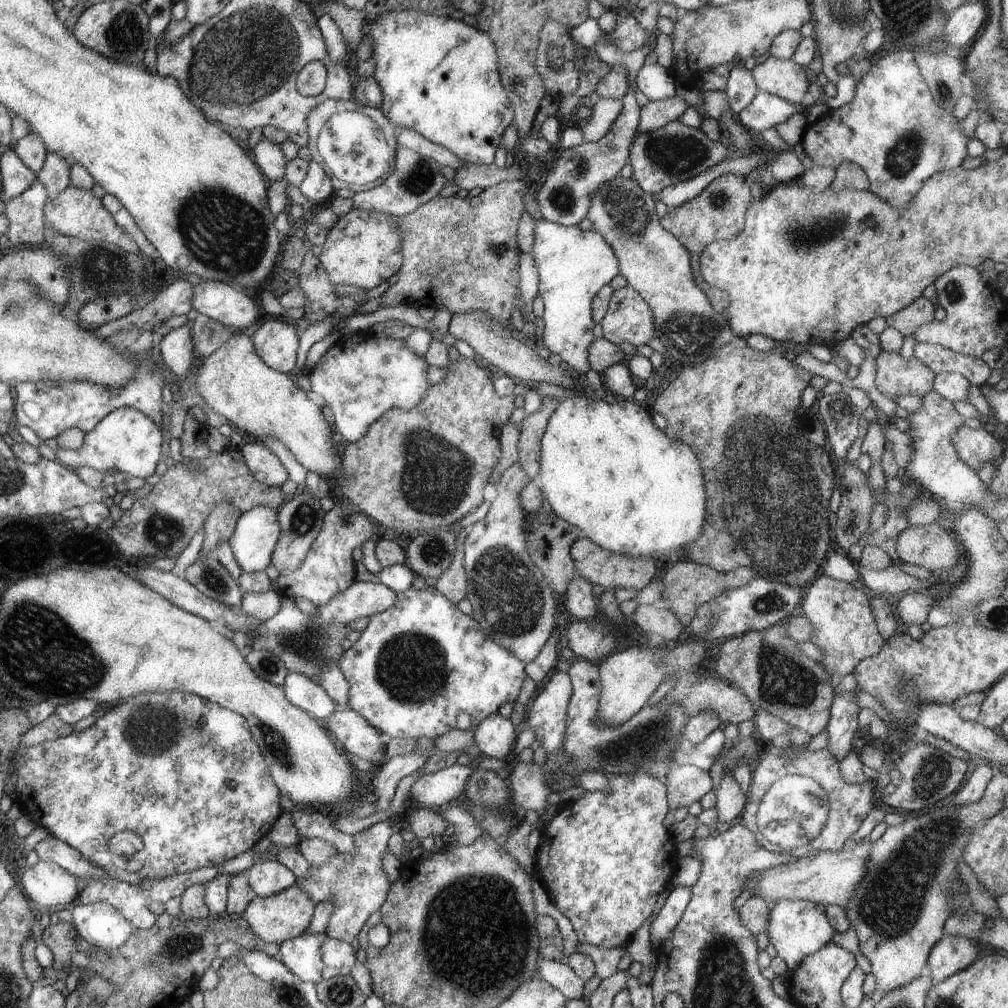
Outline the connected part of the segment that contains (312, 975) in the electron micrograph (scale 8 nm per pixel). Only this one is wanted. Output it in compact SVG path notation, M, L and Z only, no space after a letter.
M327 932L304 933L279 945L278 959L304 981L320 982L323 963L323 942L329 938Z

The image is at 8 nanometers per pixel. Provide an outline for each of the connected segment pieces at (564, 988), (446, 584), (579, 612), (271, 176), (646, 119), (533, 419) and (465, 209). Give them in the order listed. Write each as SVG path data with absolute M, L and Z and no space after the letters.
M539 958L538 966L537 978L548 981L554 988L564 994L568 1000L583 998L584 985L587 981L581 979L566 962Z
M467 526L455 534L457 536L457 547L452 564L437 578L435 585L437 590L455 605L467 596L467 574L463 560L465 557L465 538L469 530L470 526Z
M574 577L567 586L566 610L576 621L594 619L600 616L599 604L592 593L593 584L582 577Z
M262 137L252 148L256 164L268 177L269 182L278 180L284 176L286 166L286 155L283 153L281 144L276 144L266 137Z
M676 94L667 99L649 101L640 109L637 134L652 132L669 122L678 121L688 107L687 102Z
M542 398L541 407L532 414L526 414L519 428L519 457L518 462L523 466L529 480L539 476L541 453L541 438L545 433L547 422L552 413L562 402L555 398Z
M524 180L504 181L485 188L484 192L476 197L438 195L406 216L395 216L403 236L403 265L400 272L397 272L398 281L380 297L382 303L379 308L410 304L417 309L422 305L436 309L444 307L452 314L460 315L472 311L485 312L489 317L496 319L501 327L510 327L512 312L522 312L518 275L520 249L516 230L524 212L522 198L526 192L528 184Z

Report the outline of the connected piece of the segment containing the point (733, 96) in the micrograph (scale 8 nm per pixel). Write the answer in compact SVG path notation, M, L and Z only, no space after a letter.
M744 65L734 66L727 80L730 108L735 116L759 93L754 75Z

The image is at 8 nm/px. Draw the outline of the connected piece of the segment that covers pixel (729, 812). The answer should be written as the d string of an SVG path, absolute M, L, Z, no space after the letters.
M726 772L718 789L715 790L717 817L722 822L737 822L747 803L746 792L734 780L730 772Z

